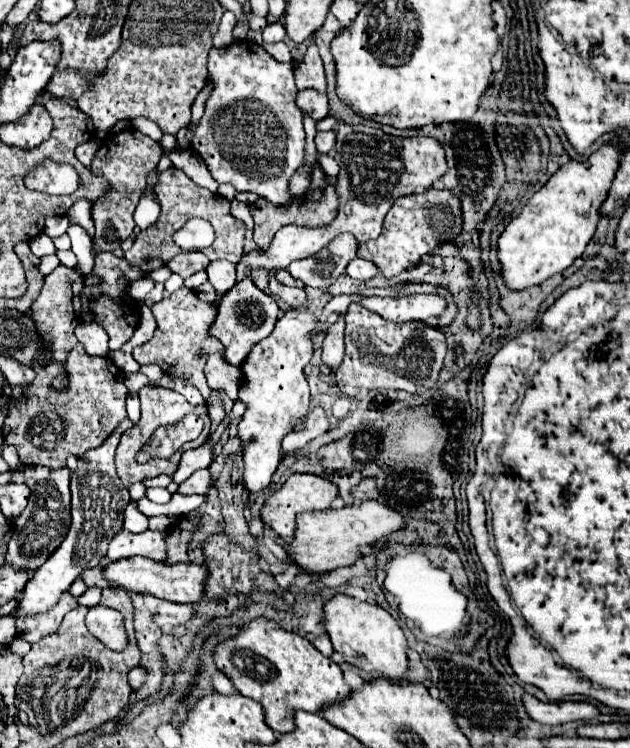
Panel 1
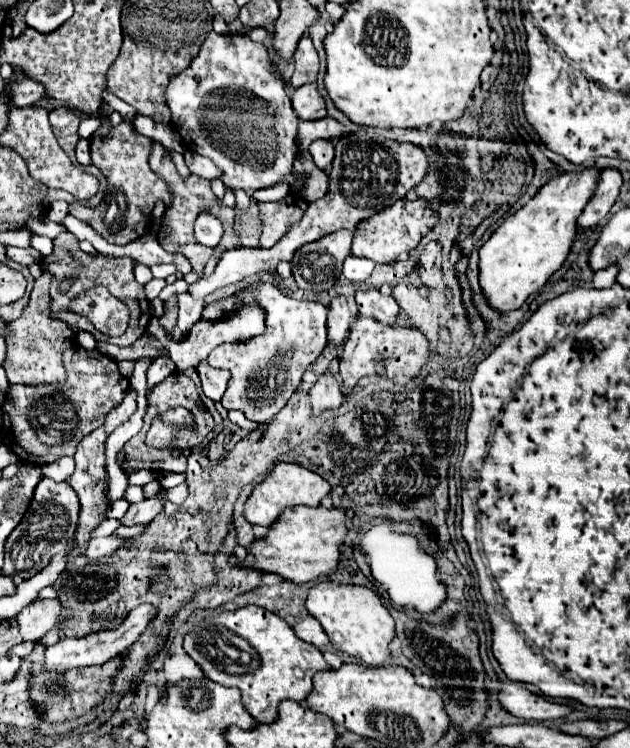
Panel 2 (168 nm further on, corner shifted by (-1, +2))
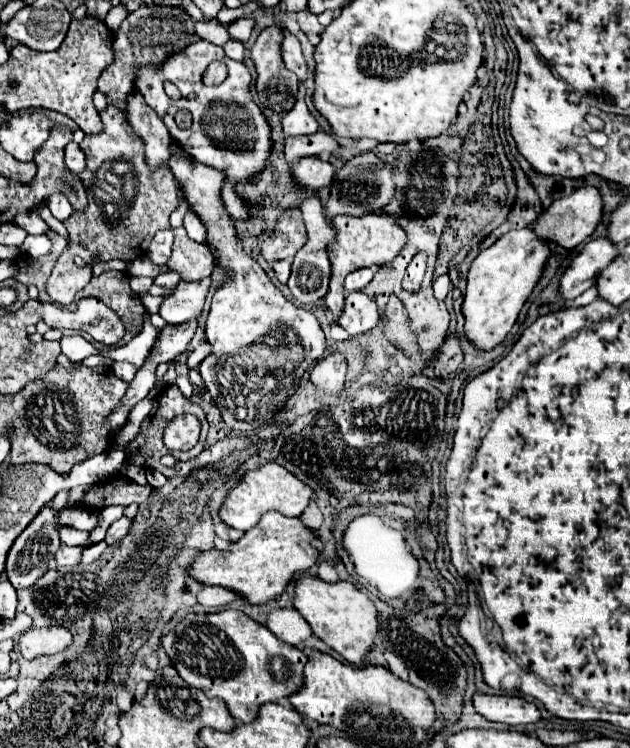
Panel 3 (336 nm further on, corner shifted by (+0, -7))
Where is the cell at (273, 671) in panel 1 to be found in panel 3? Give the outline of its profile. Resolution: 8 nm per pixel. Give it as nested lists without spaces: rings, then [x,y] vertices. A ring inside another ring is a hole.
[[[221,610],[203,616],[187,614],[161,638],[161,646],[189,686],[203,690],[207,696],[221,698],[229,714],[239,722],[257,718],[261,704],[297,692],[303,684],[303,666],[307,664],[307,656],[299,648],[285,644],[267,626],[239,610]]]

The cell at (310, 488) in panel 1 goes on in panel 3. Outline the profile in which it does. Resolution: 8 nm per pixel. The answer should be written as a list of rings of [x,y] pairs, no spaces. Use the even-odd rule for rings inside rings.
[[[269,462],[269,464],[257,466],[255,470],[247,472],[239,480],[239,484],[223,500],[223,504],[219,508],[219,518],[227,526],[245,532],[245,530],[251,530],[251,526],[255,526],[259,522],[261,514],[269,512],[269,510],[275,510],[289,518],[297,518],[307,508],[309,500],[313,500],[313,490],[309,486],[305,486],[299,478],[289,474],[277,462]]]

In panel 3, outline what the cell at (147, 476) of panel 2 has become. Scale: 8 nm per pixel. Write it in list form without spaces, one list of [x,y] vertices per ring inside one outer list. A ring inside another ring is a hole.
[[[45,506],[37,518],[21,532],[21,536],[15,540],[15,544],[11,546],[9,550],[9,556],[7,556],[7,576],[9,576],[9,582],[19,590],[19,588],[27,588],[27,586],[33,586],[37,578],[41,578],[45,572],[47,572],[47,566],[53,558],[53,554],[57,552],[57,548],[61,546],[61,540],[59,540],[59,522],[57,522],[57,512],[53,512],[49,506]]]

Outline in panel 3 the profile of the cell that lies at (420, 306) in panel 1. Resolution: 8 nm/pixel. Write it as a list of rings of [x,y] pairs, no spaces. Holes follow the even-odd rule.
[[[349,292],[345,296],[345,308],[339,316],[337,326],[341,326],[349,336],[363,334],[379,322],[377,304],[365,292]]]

